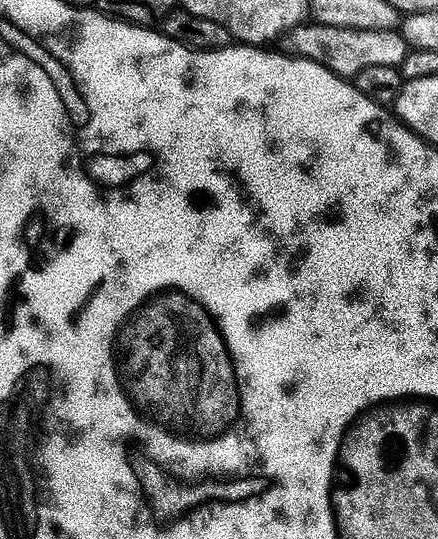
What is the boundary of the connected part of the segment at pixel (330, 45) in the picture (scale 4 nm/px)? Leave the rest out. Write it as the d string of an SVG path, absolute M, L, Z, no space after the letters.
M308 23L295 29L292 35L290 51L296 57L312 60L325 70L329 70L340 78L354 78L361 70L370 70L373 66L393 66L402 69L409 57L409 49L405 38L398 31L366 32L365 30L349 30L328 24Z

